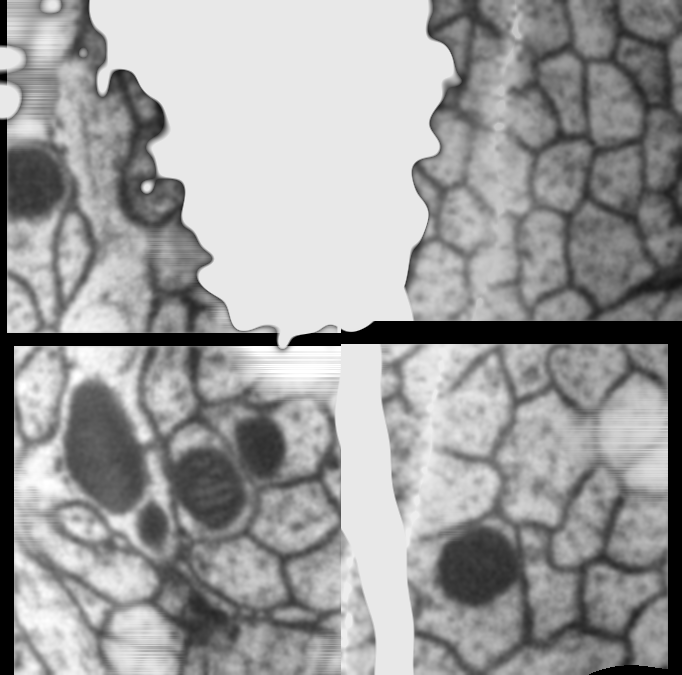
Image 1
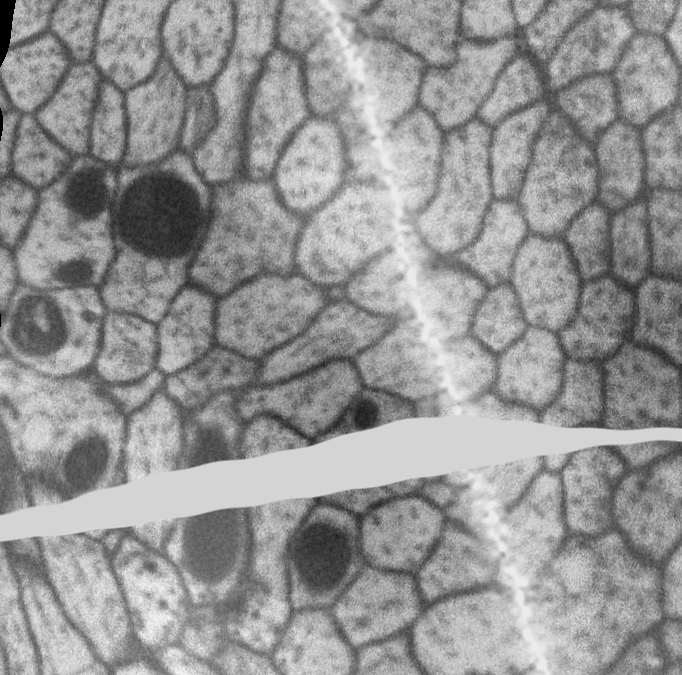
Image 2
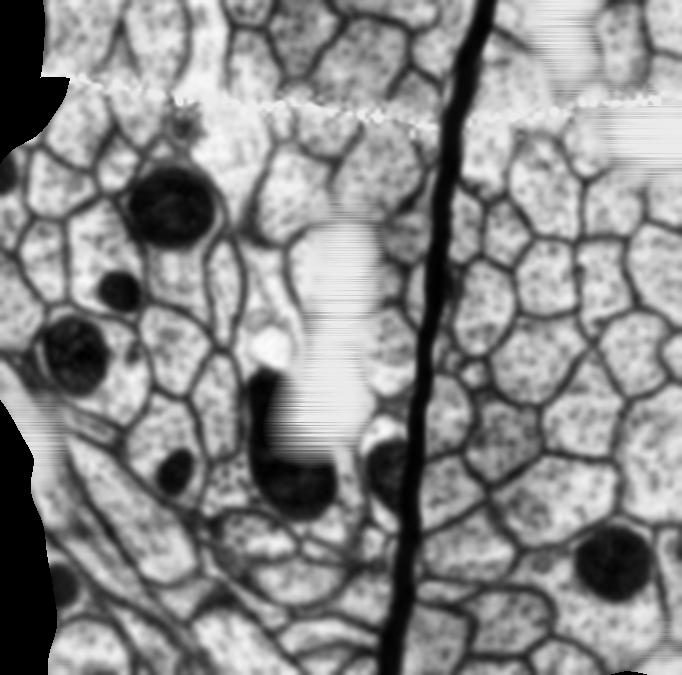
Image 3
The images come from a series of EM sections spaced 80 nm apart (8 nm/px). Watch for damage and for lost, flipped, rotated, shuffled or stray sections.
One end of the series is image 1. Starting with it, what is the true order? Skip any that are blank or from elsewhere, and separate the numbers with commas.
1, 3, 2

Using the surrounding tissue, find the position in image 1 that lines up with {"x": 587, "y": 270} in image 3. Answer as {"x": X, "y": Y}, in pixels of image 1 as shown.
{"x": 532, "y": 246}

